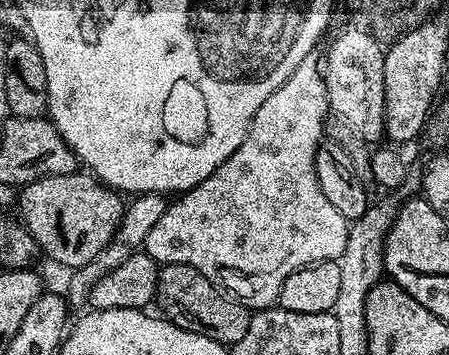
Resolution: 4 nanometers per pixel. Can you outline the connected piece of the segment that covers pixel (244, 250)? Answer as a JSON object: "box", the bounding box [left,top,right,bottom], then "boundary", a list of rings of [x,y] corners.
{"box":[144,52,350,311],"boundary":[[[311,52],[280,87],[267,95],[237,150],[203,183],[180,194],[174,205],[166,204],[155,227],[147,231],[144,253],[158,266],[195,267],[195,271],[253,311],[268,309],[276,302],[287,275],[308,265],[340,259],[347,247],[350,222],[323,196],[319,179],[315,179],[315,151],[325,137],[325,119],[330,113],[323,61]]]}

